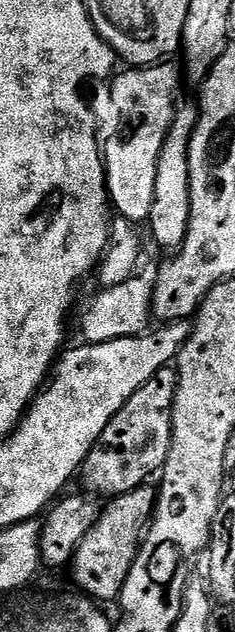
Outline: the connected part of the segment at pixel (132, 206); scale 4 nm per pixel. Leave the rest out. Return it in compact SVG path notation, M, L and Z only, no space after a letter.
M170 61L163 62L161 65L151 65L148 67L140 67L137 69L126 69L126 72L121 75L121 73L115 74L113 76L112 82L109 85L111 87L106 87L100 92L95 99L91 100L91 110L94 112L95 118L99 124L104 125L107 119L120 119L120 123L116 129L116 131L112 132L110 135L110 140L103 142L103 163L105 165L106 171L106 187L107 191L110 195L111 204L113 208L117 211L117 214L121 217L126 218L128 221L133 223L134 225L147 222L150 217L153 198L155 197L156 191L156 169L158 168L159 157L160 157L160 149L164 149L164 141L166 140L167 133L170 132L170 126L172 125L172 121L174 120L174 112L176 110L176 102L174 103L174 98L178 95L178 75L180 79L180 71L173 67L170 64Z

